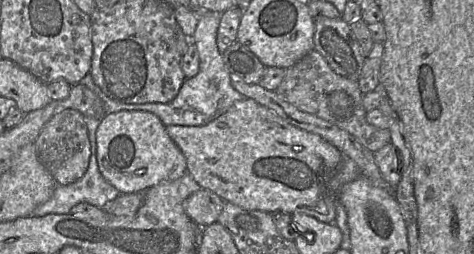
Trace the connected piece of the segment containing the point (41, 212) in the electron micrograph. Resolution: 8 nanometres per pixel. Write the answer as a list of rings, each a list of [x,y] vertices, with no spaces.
[[[92,151],[85,174],[71,184],[57,184],[52,197],[39,205],[32,215],[44,216],[47,214],[71,213],[72,207],[80,202],[86,202],[101,208],[120,194],[119,190],[101,174],[97,155]]]

